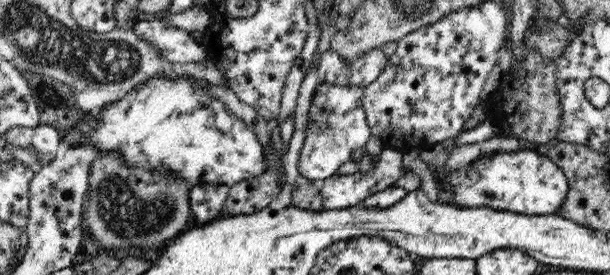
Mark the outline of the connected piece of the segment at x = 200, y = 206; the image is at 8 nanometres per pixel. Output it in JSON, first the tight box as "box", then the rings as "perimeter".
{"box":[189,184,229,225],"perimeter":[[[202,184],[191,186],[189,208],[199,224],[207,225],[216,221],[224,208],[229,187],[227,185]]]}

